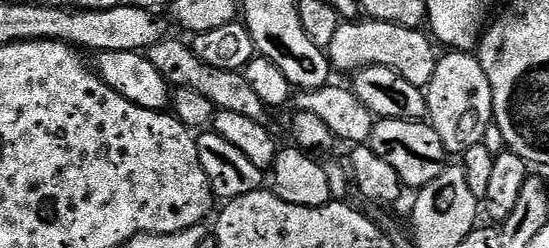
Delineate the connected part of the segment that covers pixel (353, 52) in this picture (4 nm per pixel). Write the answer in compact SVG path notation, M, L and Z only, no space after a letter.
M361 17L356 21L342 21L331 40L327 54L329 66L334 72L356 73L368 67L386 67L399 73L403 81L411 81L411 85L422 89L428 88L439 58L434 40L424 30L405 28L401 24L370 17Z

